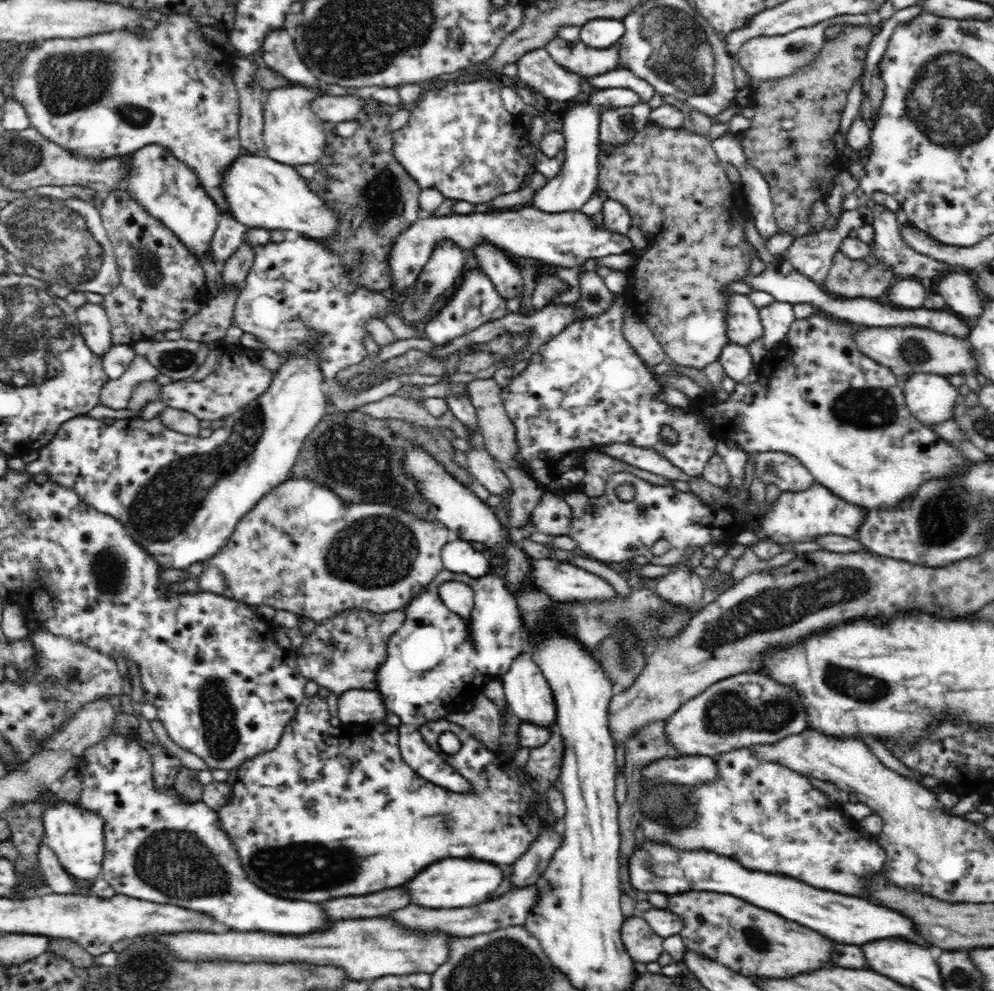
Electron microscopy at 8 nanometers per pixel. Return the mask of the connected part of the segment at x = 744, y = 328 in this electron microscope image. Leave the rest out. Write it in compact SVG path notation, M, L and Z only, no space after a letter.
M730 294L726 312L727 336L731 343L748 348L752 343L763 340L762 321L759 308L749 295Z

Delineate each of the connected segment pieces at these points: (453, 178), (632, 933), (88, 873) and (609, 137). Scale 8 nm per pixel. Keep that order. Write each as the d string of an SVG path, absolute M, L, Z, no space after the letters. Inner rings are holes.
M487 80L449 84L438 90L424 91L419 104L411 111L408 122L391 135L395 160L422 189L436 189L444 199L465 200L474 206L522 190L530 170L528 160L534 154L534 150L528 146L529 130L520 120L520 115L506 110L500 86Z
M641 916L626 917L620 934L626 951L636 962L656 962L664 952L663 938Z
M46 790L40 794L40 800L38 800L38 804L47 806L42 821L45 836L43 842L50 846L65 871L74 879L96 880L101 878L102 862L104 862L106 852L102 818L96 813L90 813L65 800L53 800L51 794L52 790Z
M648 101L629 107L608 107L601 112L599 140L608 145L619 145L630 140L636 132L651 122L652 108Z

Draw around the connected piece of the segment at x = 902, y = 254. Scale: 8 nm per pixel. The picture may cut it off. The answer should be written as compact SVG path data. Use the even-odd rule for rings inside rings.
M875 205L872 210L874 222L872 222L871 225L874 227L874 240L873 243L869 244L870 250L876 259L892 269L893 274L902 277L916 277L923 282L928 282L928 280L935 282L942 274L964 272L964 269L961 269L958 266L935 260L930 256L926 256L912 249L912 247L904 241L901 234L902 225L898 223L896 214L891 212L892 210L886 209L881 205Z

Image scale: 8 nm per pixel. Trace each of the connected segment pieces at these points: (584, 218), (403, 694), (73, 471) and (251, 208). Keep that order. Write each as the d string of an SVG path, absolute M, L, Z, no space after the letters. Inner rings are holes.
M522 208L518 211L499 210L468 215L449 215L442 217L422 216L414 225L394 238L390 248L389 264L391 267L392 287L388 294L393 299L400 298L410 287L415 285L420 271L430 261L436 242L449 238L459 245L463 252L474 250L482 242L491 242L511 255L532 258L552 267L577 268L597 257L609 254L637 254L632 241L626 235L612 233L608 229L595 228L593 218L581 211L549 214L534 209Z
M496 561L490 565L491 569L484 576L479 577L446 569L440 571L418 596L410 600L410 604L404 606L406 618L402 626L389 636L386 645L387 657L377 670L375 692L382 697L386 711L398 716L401 722L397 729L400 732L400 750L403 759L422 778L452 793L470 792L472 783L430 749L420 732L421 726L428 721L444 719L449 714L461 711L465 701L472 698L487 681L506 674L514 658L524 652L524 630L520 620L518 597L506 585L502 563ZM450 581L463 582L474 591L474 606L470 618L459 618L441 599L439 586Z
M310 342L304 344L302 350L294 352L290 358L279 359L274 361L276 369L274 370L272 382L266 388L266 392L256 400L250 402L246 407L238 410L237 415L228 415L225 424L216 429L209 437L202 438L199 436L188 436L178 431L170 430L162 423L160 413L149 420L140 419L140 417L128 419L116 419L113 424L103 423L103 419L90 417L88 413L75 416L70 420L62 423L57 432L49 436L50 442L42 447L36 453L35 457L26 463L26 470L30 476L46 475L48 481L56 482L64 488L73 490L86 504L96 509L102 514L107 514L115 518L124 526L126 532L139 544L150 556L163 568L176 568L182 570L188 568L196 562L204 562L212 558L217 551L228 542L232 536L233 530L236 528L238 521L265 495L275 486L281 485L286 479L292 477L292 465L298 458L299 450L306 437L312 432L312 429L322 420L326 414L326 397L322 393L321 384L324 382L321 373L317 354L319 353L319 344Z
M246 154L236 158L222 174L222 189L230 204L230 213L247 228L300 233L301 237L330 240L339 237L341 217L308 187L294 167L276 162L263 154Z

